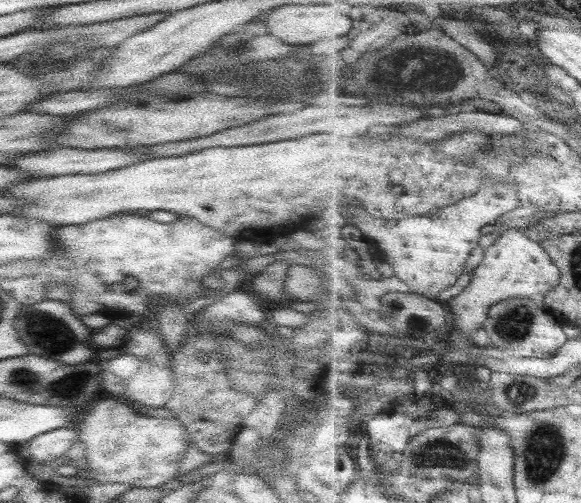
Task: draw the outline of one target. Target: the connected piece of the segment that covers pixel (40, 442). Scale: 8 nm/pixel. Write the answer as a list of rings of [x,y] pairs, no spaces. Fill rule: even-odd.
[[[62,426],[61,428],[39,434],[39,436],[34,436],[22,448],[32,462],[50,464],[56,458],[66,455],[67,451],[77,440],[77,427]]]

